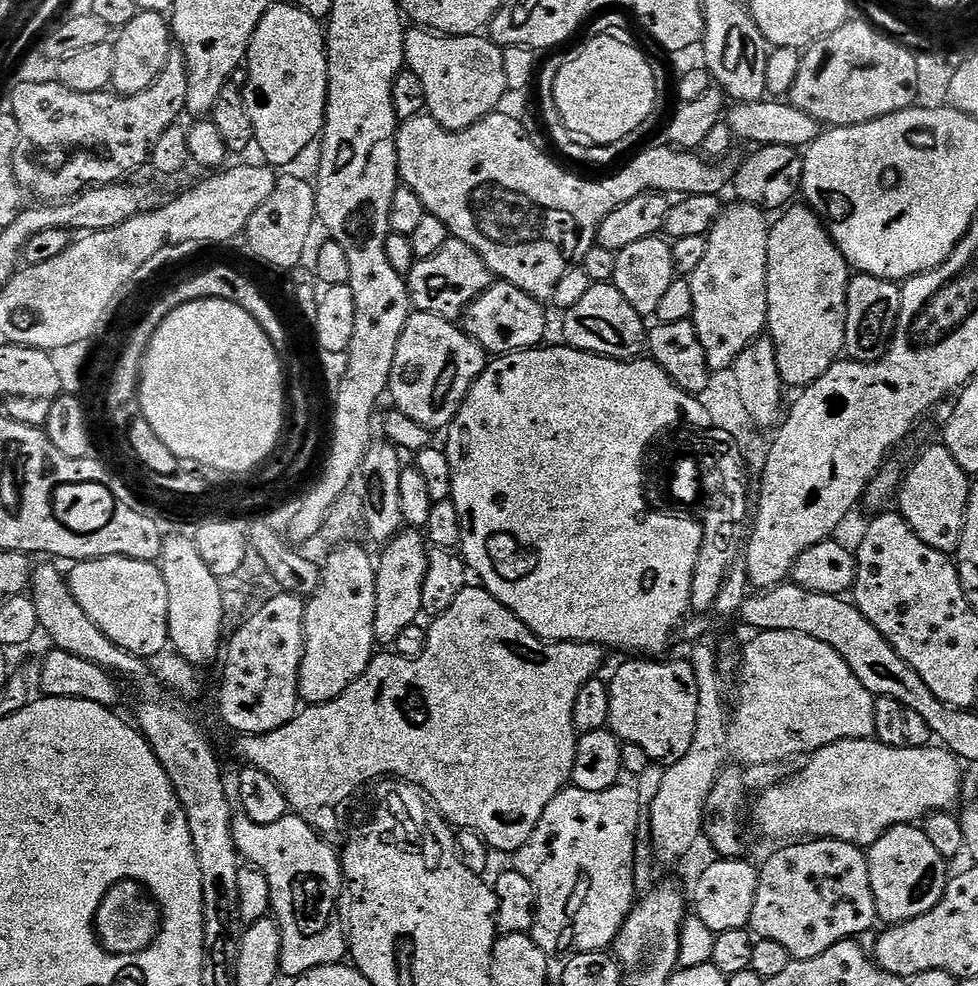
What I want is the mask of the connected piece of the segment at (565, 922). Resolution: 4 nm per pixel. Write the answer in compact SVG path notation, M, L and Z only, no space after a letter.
M621 782L615 784L610 790L582 790L575 786L564 788L556 797L550 806L542 813L542 818L538 818L538 826L526 842L514 854L515 871L523 874L530 883L533 884L533 890L536 892L535 904L535 923L531 928L530 935L533 942L542 949L549 958L569 958L583 952L603 952L611 949L616 942L616 936L622 930L626 918L632 913L632 906L638 899L638 893L634 886L634 842L636 841L636 831L638 830L638 818L642 814L640 806L640 795L636 793L635 787L626 786L627 783Z

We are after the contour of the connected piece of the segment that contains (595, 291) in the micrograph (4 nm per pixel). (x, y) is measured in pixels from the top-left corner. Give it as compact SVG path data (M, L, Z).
M609 282L607 284L593 284L590 290L586 290L585 296L581 300L575 304L570 309L567 309L563 313L564 316L564 336L566 339L567 347L576 348L580 352L589 352L590 354L594 354L595 356L605 356L606 358L610 358L611 360L635 360L637 358L643 357L646 352L646 327L644 328L644 324L646 324L645 317L640 316L638 314L638 310L634 310L634 306L630 306L630 302L626 302L626 298L622 298L622 294L616 288L616 285Z

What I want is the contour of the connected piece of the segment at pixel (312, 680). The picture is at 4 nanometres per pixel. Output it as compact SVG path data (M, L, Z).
M355 542L333 547L329 556L322 560L318 590L307 597L304 606L304 657L300 667L300 698L305 705L325 704L341 696L366 670L377 647L374 634L376 564L362 545Z

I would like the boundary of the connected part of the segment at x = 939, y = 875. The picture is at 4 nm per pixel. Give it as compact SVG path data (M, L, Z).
M915 823L899 824L867 849L870 890L874 890L876 915L885 925L901 924L918 918L942 898L950 879L949 861L926 838L923 827Z

